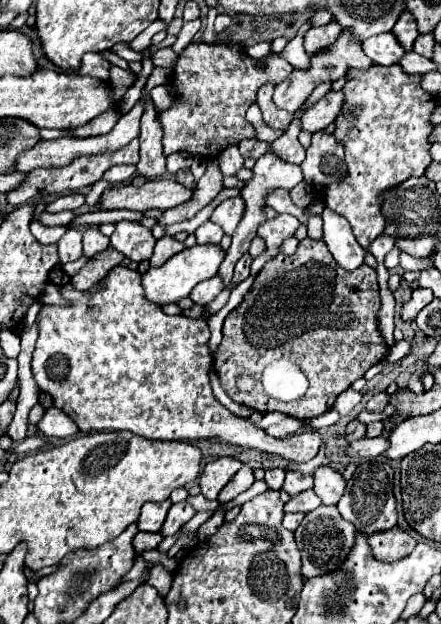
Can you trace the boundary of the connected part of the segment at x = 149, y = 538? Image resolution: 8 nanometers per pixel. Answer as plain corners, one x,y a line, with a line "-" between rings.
137,533
137,537
133,539
135,541
135,551
137,553
143,553
147,549
157,549
159,543
163,541
163,535
161,533

